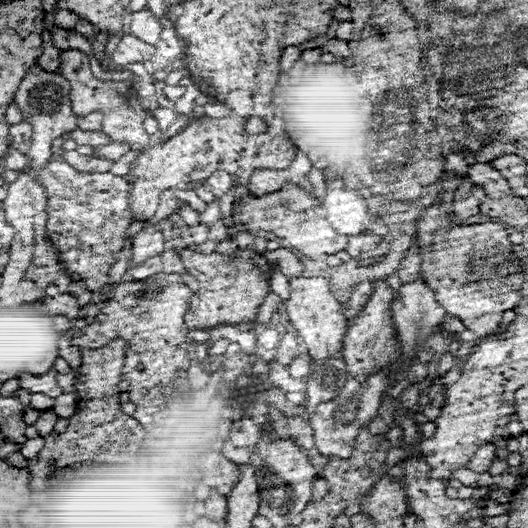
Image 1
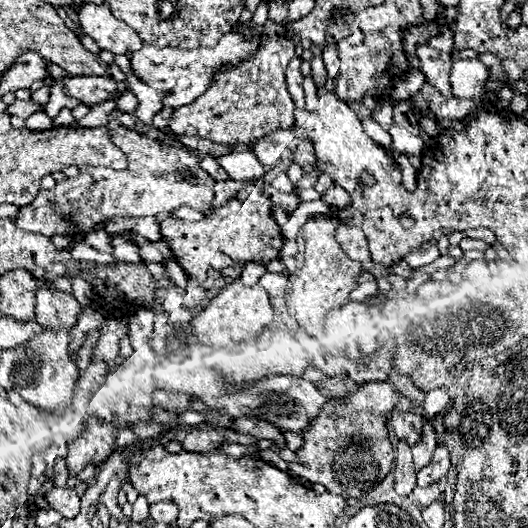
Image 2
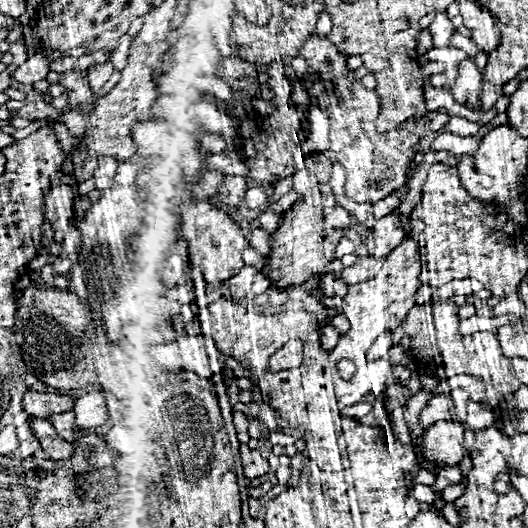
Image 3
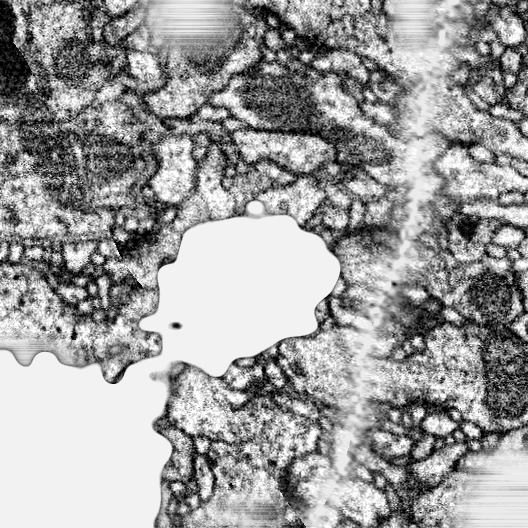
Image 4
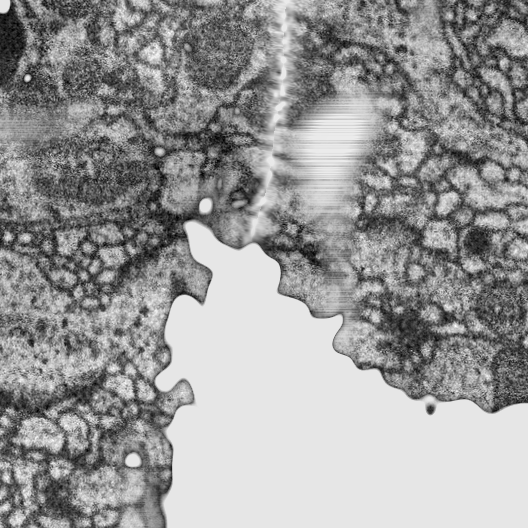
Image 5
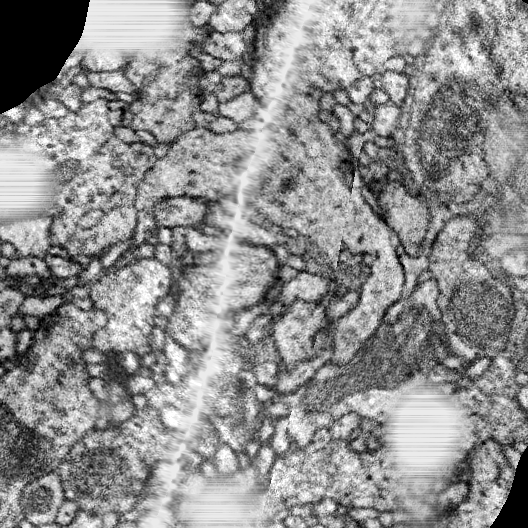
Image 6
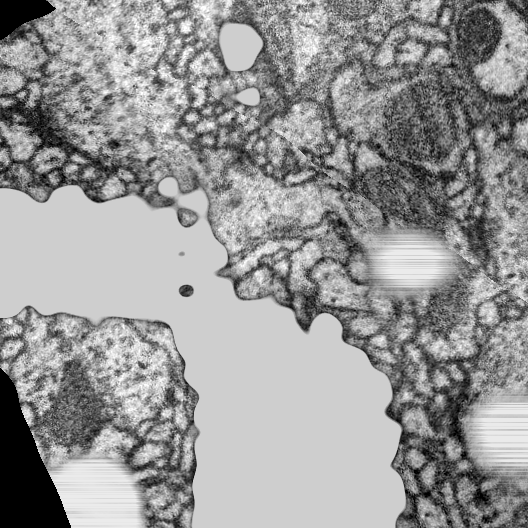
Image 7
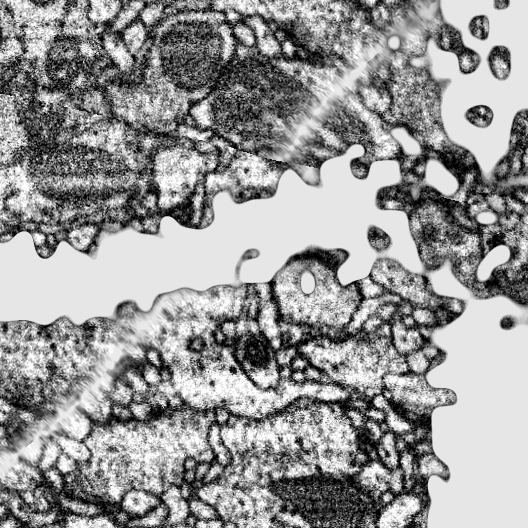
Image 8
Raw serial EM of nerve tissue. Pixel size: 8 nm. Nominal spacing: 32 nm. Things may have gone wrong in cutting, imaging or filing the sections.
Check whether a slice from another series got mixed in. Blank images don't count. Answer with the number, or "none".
none

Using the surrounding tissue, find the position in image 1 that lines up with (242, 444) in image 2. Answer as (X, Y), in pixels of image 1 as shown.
(448, 367)

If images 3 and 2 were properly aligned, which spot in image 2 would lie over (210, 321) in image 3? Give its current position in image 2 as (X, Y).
(311, 318)

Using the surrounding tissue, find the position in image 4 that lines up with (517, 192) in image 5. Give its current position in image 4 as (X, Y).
(508, 178)

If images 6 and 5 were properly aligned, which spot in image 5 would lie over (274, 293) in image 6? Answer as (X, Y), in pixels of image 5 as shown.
(281, 241)

